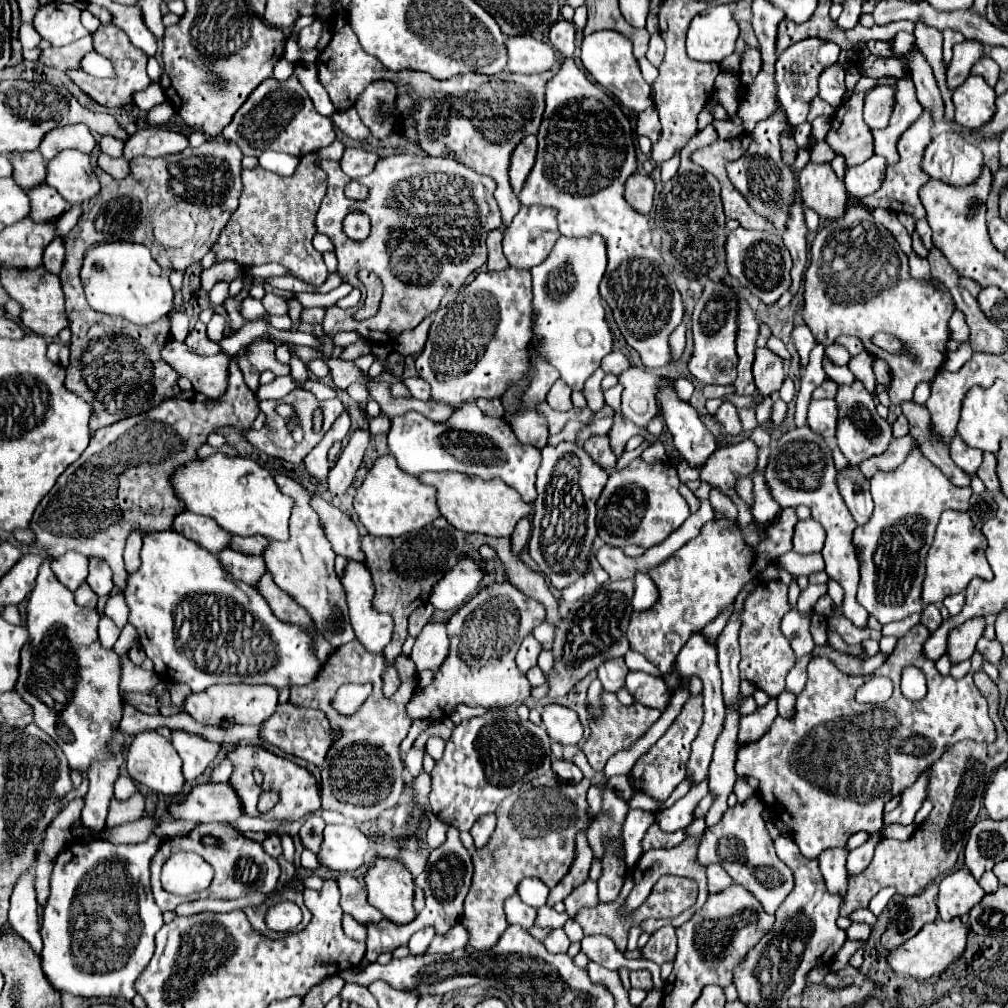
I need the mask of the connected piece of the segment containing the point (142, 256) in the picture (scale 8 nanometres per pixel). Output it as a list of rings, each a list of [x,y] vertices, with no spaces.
[[[109,242],[93,246],[83,260],[81,280],[87,304],[101,314],[121,316],[133,324],[151,324],[173,308],[169,274],[151,258],[149,248],[133,242]]]

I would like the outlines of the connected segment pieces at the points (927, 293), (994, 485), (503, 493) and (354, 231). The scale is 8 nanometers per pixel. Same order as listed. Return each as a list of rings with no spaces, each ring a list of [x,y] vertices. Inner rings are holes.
[[[851,204],[839,220],[827,222],[817,232],[811,246],[811,264],[803,280],[803,298],[805,298],[805,306],[801,310],[803,320],[821,344],[829,346],[835,342],[837,336],[843,336],[843,334],[857,336],[871,356],[881,358],[889,364],[891,376],[893,376],[891,390],[889,390],[889,400],[891,400],[889,408],[909,402],[913,398],[915,386],[919,382],[931,382],[945,362],[947,342],[949,342],[947,322],[955,310],[953,298],[949,296],[947,290],[939,290],[933,282],[923,280],[923,286],[921,286],[919,280],[911,278],[907,256],[899,248],[897,240],[891,236],[891,232],[883,224],[875,222],[871,210],[861,204]],[[877,332],[895,334],[899,340],[907,344],[911,356],[893,356],[873,346],[871,336]]]
[[[983,454],[983,464],[979,466],[979,472],[975,472],[981,478],[981,482],[985,484],[985,488],[991,490],[991,492],[999,490],[999,480],[997,480],[995,466],[997,466],[995,454]]]
[[[435,472],[435,474],[421,474],[419,480],[437,488],[437,502],[441,516],[447,522],[451,522],[451,526],[455,526],[457,530],[469,534],[479,532],[485,536],[509,538],[511,532],[515,530],[515,524],[521,518],[533,514],[533,506],[523,502],[519,494],[513,488],[505,486],[499,478],[485,482],[481,478],[471,478],[459,472]]]
[[[361,212],[350,213],[343,220],[343,232],[354,241],[363,241],[370,233],[370,220]]]

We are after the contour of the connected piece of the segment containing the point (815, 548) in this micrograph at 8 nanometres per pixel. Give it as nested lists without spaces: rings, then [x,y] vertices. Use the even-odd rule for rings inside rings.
[[[813,518],[799,520],[795,524],[795,534],[793,534],[795,552],[799,552],[799,554],[821,552],[823,540],[825,540],[825,530]]]

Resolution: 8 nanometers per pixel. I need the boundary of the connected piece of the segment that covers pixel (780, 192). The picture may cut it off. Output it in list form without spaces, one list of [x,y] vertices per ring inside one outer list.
[[[783,110],[775,112],[769,120],[763,120],[755,126],[753,130],[753,144],[749,146],[749,150],[735,162],[727,164],[727,174],[731,184],[747,198],[747,202],[751,202],[751,208],[769,218],[777,230],[785,228],[787,222],[787,208],[793,200],[793,192],[797,188],[797,178],[793,176],[793,172],[783,164],[781,158],[781,132],[787,126]]]

